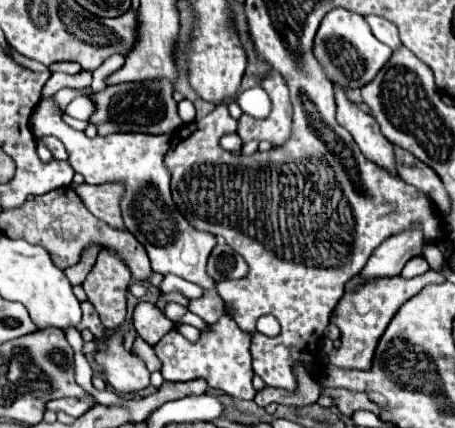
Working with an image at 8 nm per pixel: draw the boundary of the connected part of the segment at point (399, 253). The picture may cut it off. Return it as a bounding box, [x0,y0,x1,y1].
[346,226,424,288]

